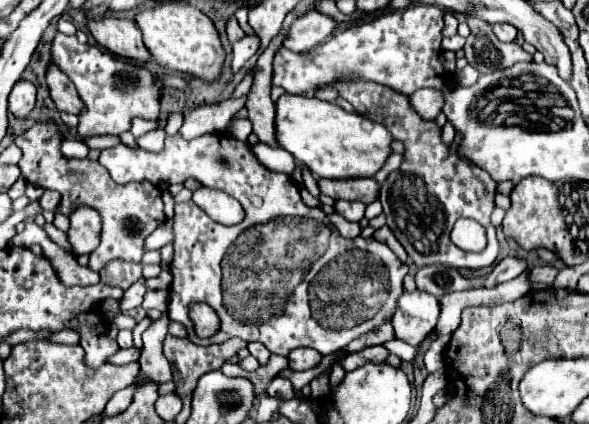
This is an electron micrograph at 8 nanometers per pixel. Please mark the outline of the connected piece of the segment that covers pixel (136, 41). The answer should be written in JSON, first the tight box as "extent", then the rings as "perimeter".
{"extent":[86,17,150,61],"perimeter":[[[96,17],[86,21],[88,31],[98,45],[106,47],[110,53],[120,57],[132,57],[146,61],[150,57],[148,49],[142,45],[142,35],[130,19],[118,17]]]}

